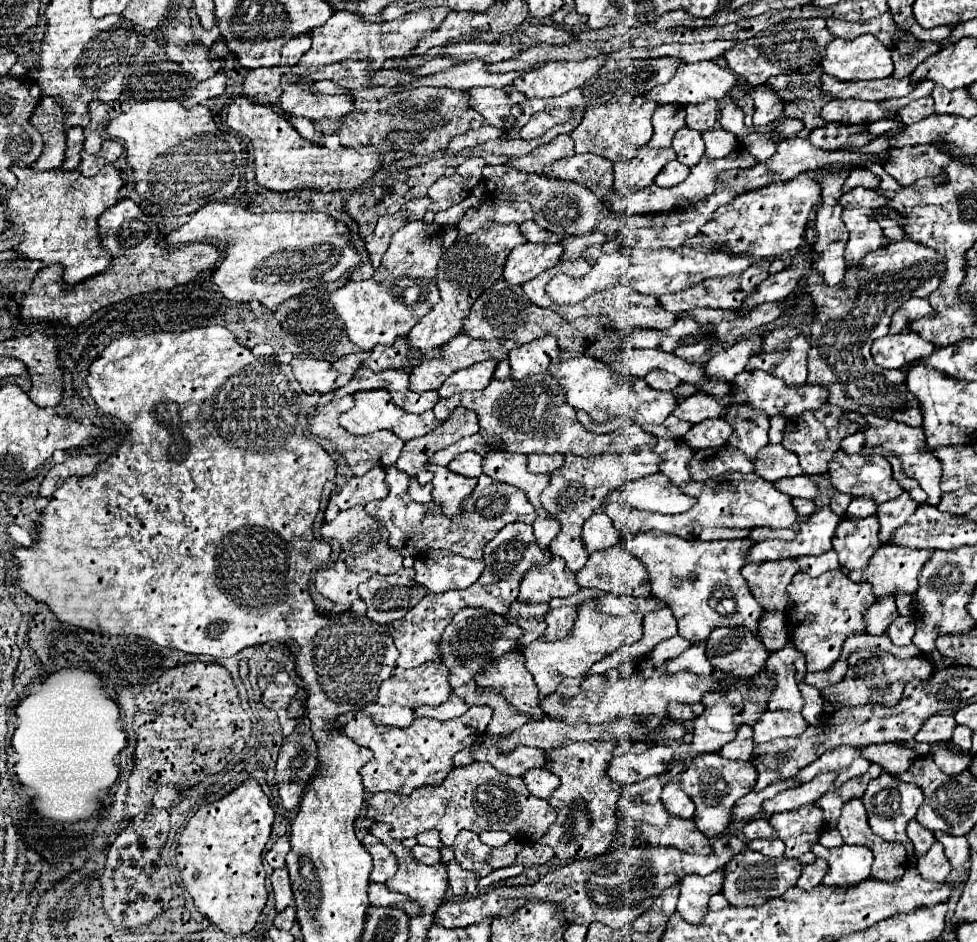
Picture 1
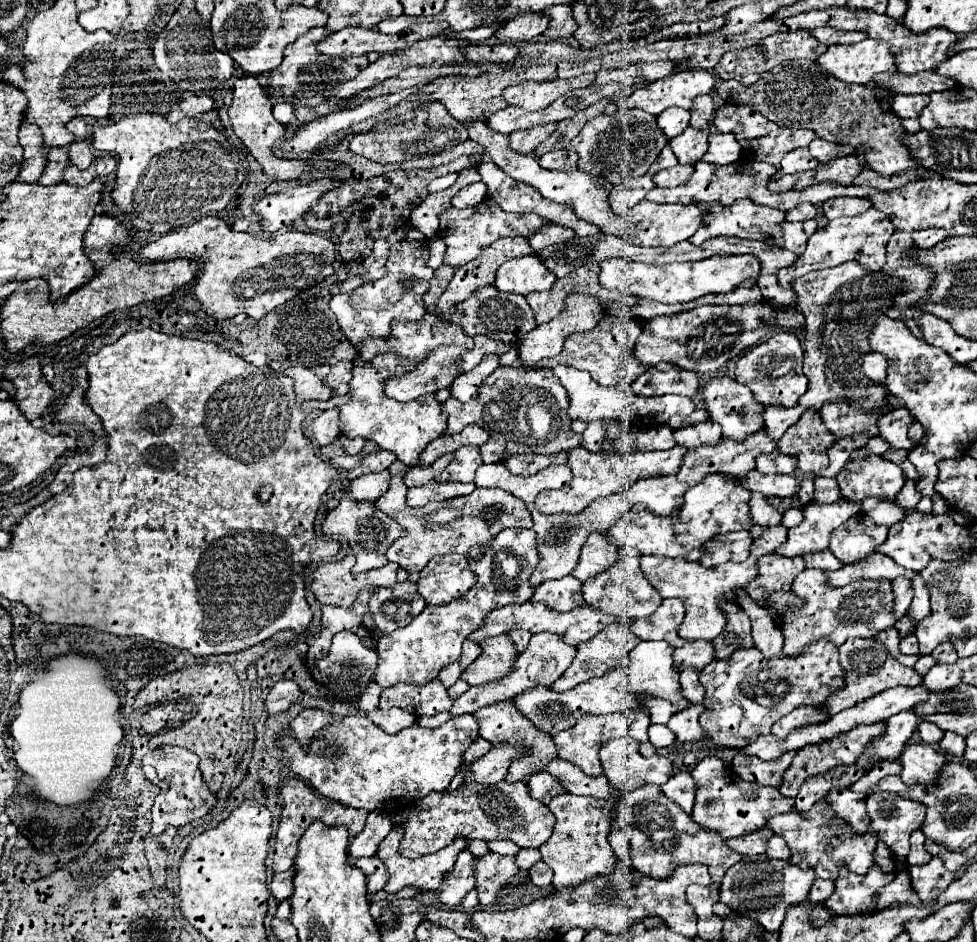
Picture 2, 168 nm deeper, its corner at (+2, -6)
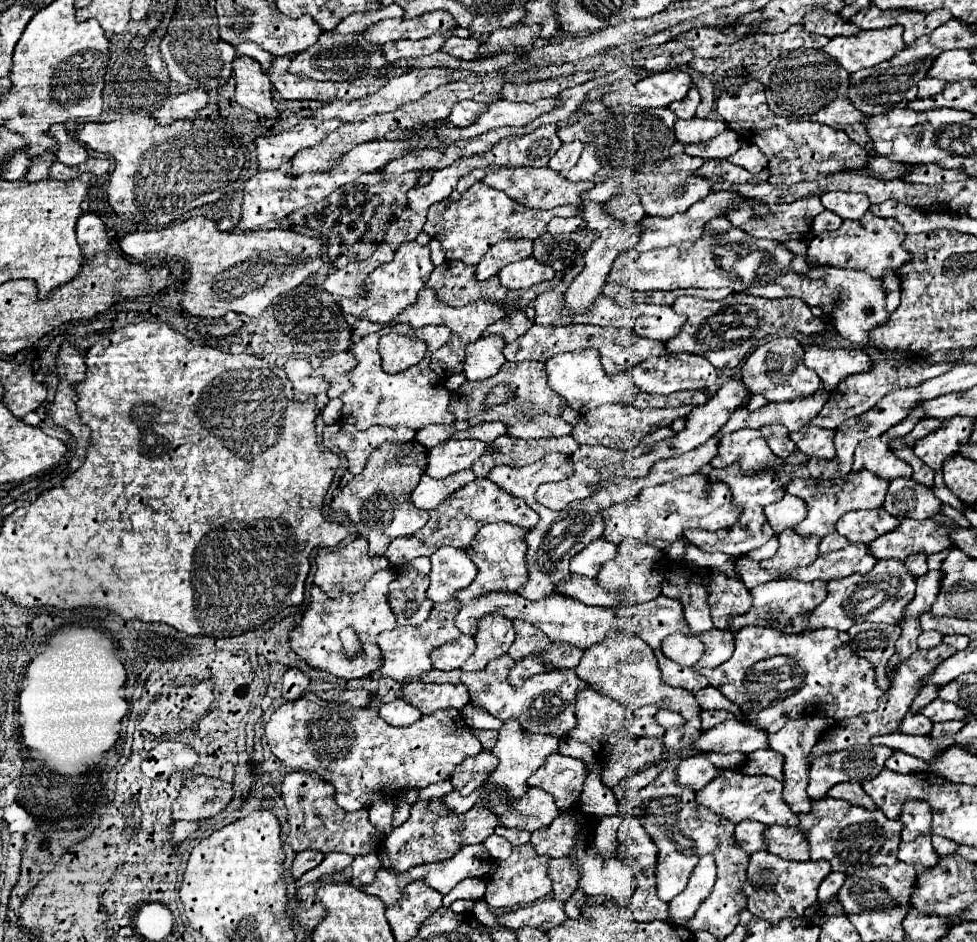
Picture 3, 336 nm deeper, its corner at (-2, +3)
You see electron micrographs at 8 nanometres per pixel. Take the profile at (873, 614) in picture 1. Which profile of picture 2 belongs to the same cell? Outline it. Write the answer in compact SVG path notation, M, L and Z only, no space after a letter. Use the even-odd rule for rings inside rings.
M895 578L893 580L893 616L895 620L901 620L911 604L913 590L911 582L907 578Z

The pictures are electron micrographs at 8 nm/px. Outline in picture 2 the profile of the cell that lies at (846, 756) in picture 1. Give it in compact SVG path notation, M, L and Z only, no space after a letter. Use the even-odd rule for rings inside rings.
M903 710L891 718L885 720L887 722L887 730L883 736L873 738L865 748L863 754L857 758L855 766L859 770L865 770L865 766L873 760L873 758L881 758L883 762L893 760L899 756L899 750L903 750L903 744L909 740L911 732L915 730L919 718L915 718L913 710Z

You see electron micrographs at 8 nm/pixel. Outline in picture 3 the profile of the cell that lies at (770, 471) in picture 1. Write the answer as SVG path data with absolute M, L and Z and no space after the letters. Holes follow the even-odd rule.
M765 425L763 429L763 437L767 441L767 445L771 447L771 451L777 457L789 457L795 449L795 443L789 439L789 431L783 425Z

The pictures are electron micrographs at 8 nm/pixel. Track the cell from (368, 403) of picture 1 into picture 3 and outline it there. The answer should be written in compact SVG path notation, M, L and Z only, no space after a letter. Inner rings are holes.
M397 323L393 327L385 327L377 333L371 333L367 337L355 339L353 345L349 347L349 353L355 355L357 359L357 367L349 373L351 379L351 389L345 391L341 395L343 401L343 421L355 425L359 431L365 431L373 425L383 425L383 427L397 427L397 425L405 425L411 427L415 431L433 425L433 423L453 423L455 417L447 411L449 405L449 391L443 385L443 379L429 367L431 363L431 355L447 343L447 337L451 335L451 331L447 327L441 325L427 325L421 329L413 329L409 323ZM387 333L409 333L411 337L423 339L427 343L427 355L421 363L417 363L415 367L411 367L409 371L397 373L397 375L387 375L381 367L381 357L377 351L377 343L383 335Z

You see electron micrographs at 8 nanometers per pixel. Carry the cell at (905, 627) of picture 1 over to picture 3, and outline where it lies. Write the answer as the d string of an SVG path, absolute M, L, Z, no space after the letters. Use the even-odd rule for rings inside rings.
M923 631L919 635L919 647L921 649L933 649L933 647L941 645L941 639L943 639L943 633L939 633L939 631Z

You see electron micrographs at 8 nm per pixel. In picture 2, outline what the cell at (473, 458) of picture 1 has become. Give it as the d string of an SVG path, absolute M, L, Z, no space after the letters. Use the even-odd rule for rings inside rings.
M465 446L459 448L455 452L453 462L439 474L437 480L441 482L451 482L451 480L459 480L459 482L473 482L475 478L475 470L481 466L481 458L479 458L479 450L475 446Z

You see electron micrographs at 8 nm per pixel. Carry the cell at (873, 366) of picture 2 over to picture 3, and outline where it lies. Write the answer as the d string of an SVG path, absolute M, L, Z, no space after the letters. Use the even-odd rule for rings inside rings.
M805 345L803 361L809 369L813 369L821 381L823 387L833 391L841 381L845 381L849 375L863 373L873 365L869 353L863 347L821 347L821 345Z

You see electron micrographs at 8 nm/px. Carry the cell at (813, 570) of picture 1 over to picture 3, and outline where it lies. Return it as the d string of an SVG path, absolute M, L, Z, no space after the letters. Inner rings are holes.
M835 531L835 533L829 533L827 537L823 537L823 541L821 541L821 545L819 545L819 553L821 553L821 555L823 555L823 553L831 553L831 551L843 549L843 547L847 547L847 545L849 545L849 541Z

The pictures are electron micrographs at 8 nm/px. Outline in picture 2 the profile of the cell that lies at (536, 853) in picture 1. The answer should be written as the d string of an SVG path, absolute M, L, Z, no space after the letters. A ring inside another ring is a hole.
M539 860L529 868L529 878L537 886L549 886L553 880L553 871L543 860Z

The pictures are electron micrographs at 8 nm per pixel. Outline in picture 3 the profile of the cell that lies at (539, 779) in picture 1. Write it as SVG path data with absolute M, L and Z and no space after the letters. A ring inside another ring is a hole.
M551 753L545 763L527 779L527 785L551 793L559 809L571 809L581 795L585 779L587 771L579 759Z

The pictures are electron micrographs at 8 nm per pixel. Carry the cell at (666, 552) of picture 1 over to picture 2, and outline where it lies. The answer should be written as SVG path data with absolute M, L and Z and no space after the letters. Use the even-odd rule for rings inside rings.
M775 526L767 528L759 538L753 540L749 558L745 562L725 562L719 566L703 566L701 562L689 562L685 558L667 558L667 556L641 556L641 570L645 578L655 586L661 598L679 598L685 608L687 608L687 618L683 618L683 624L679 626L679 634L687 640L703 638L703 640L713 640L717 634L725 630L727 616L719 608L719 602L725 598L729 602L737 602L737 590L747 586L755 574L757 574L757 556L771 554L777 546L781 546L787 538L787 528L785 526Z

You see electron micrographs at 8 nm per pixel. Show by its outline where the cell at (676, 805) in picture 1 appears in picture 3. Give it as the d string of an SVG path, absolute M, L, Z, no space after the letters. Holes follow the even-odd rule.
M699 753L699 755L693 755L693 757L687 757L679 763L677 767L677 775L679 775L679 783L681 785L689 785L693 789L699 789L703 785L707 785L709 781L713 781L723 769L721 767L715 767L705 753Z

